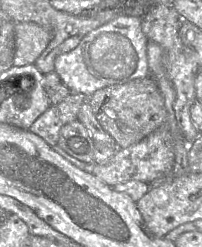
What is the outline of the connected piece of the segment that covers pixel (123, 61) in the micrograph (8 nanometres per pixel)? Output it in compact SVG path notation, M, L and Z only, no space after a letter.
M117 16L90 31L70 52L55 60L54 72L73 93L89 99L97 90L149 77L147 42L141 18Z

